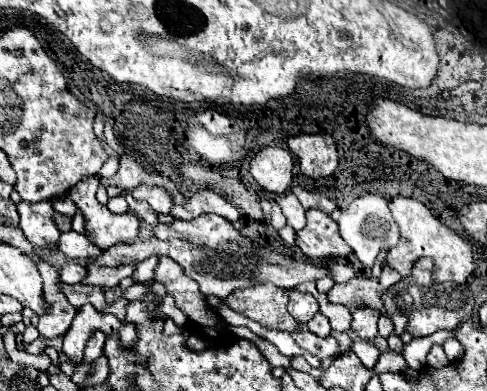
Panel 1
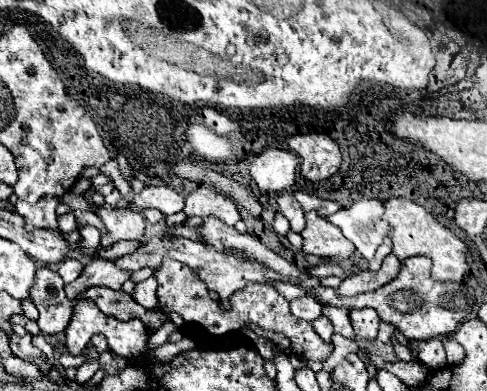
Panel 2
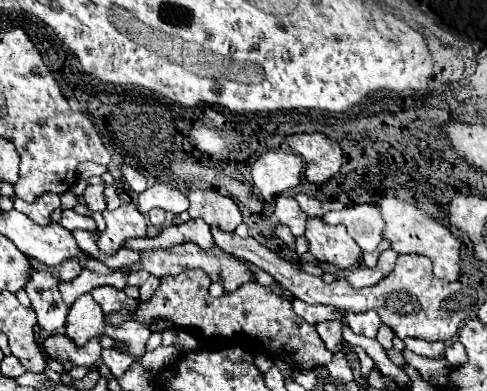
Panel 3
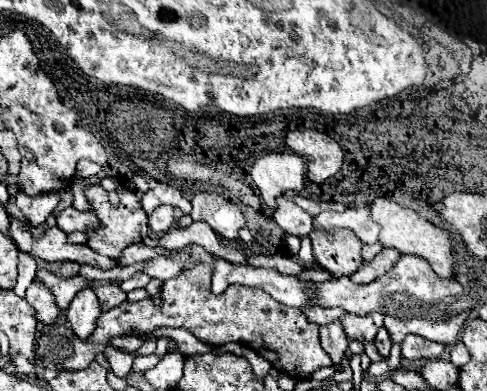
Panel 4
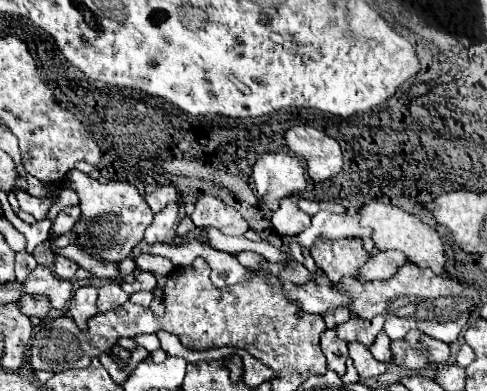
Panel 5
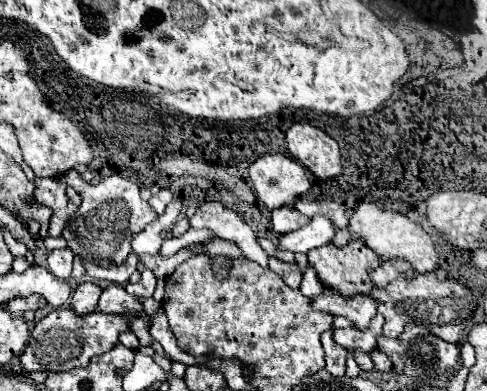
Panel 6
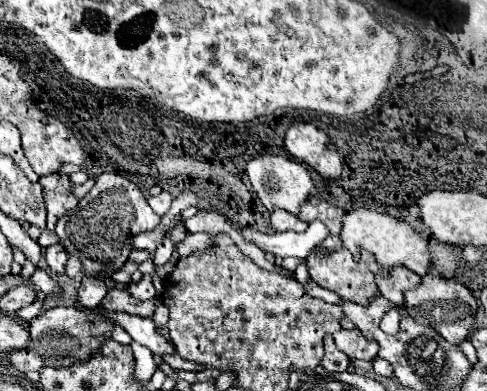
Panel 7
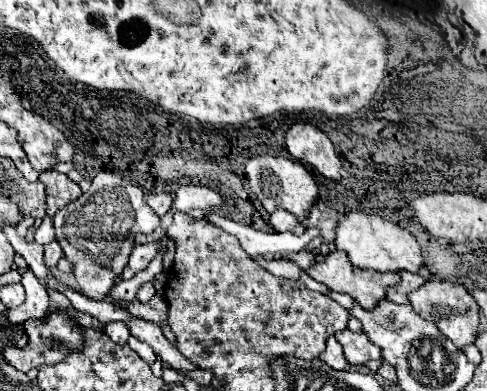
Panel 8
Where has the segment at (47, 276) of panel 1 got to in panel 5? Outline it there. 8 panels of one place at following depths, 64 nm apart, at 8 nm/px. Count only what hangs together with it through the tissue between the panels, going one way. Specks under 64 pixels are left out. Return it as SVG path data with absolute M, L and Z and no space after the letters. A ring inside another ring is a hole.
M26 294L26 296L22 296L18 300L18 308L26 316L42 318L42 316L46 316L50 312L50 302L48 302L46 296L30 296L30 294Z

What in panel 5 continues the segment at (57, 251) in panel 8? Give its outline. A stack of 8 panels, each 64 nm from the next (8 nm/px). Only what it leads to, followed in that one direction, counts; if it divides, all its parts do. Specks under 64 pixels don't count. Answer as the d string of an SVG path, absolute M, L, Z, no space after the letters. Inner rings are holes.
M54 256L54 266L56 266L56 276L60 276L64 280L72 280L78 270L78 264L64 256Z

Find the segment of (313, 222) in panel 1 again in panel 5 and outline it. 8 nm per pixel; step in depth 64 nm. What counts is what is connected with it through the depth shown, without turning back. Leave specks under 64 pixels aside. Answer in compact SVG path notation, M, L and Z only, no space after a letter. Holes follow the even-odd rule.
M342 238L342 240L320 240L312 246L310 256L314 258L318 270L334 284L344 276L358 278L360 268L372 258L370 252L362 248L360 238Z

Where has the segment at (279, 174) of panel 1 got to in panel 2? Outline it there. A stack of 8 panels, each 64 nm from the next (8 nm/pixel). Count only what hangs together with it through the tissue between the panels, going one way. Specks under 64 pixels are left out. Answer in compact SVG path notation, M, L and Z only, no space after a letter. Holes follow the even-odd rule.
M268 148L256 156L250 166L250 176L262 194L284 192L296 184L296 166L300 158L280 148Z

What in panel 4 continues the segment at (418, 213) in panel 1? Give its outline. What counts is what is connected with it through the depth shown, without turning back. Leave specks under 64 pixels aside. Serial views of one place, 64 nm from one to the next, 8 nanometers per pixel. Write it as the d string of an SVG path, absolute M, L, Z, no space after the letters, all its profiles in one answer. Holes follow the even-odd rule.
M376 198L370 204L370 216L372 220L376 220L376 224L380 224L380 236L378 242L384 248L394 248L402 254L412 254L412 256L420 256L424 260L428 260L428 264L432 266L432 270L442 276L448 278L452 276L452 246L450 246L450 234L434 224L430 224L428 220L420 218L412 208L404 208L398 202L392 202L390 198Z

